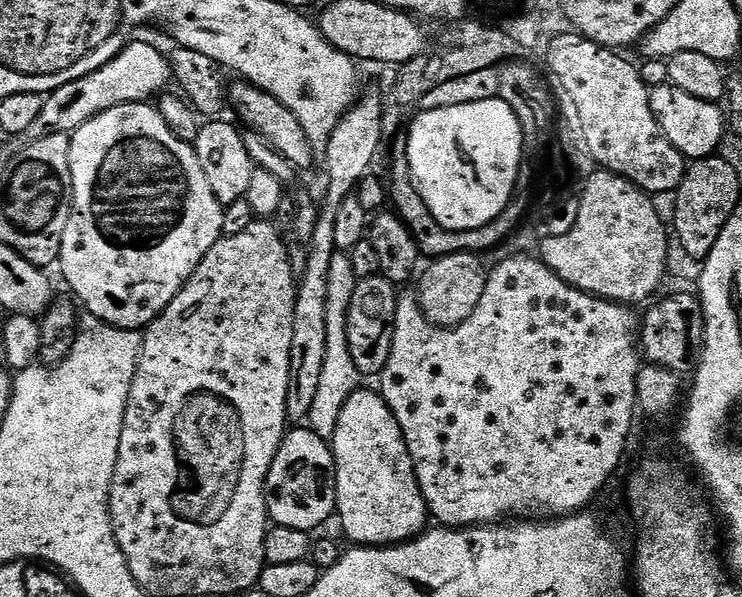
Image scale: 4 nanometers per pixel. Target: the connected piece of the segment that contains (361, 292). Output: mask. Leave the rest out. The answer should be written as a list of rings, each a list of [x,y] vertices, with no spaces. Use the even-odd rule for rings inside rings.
[[[383,274],[356,281],[353,301],[346,318],[346,338],[349,339],[350,355],[361,377],[379,377],[380,371],[390,362],[390,346],[394,342],[394,314],[398,299],[397,285]]]

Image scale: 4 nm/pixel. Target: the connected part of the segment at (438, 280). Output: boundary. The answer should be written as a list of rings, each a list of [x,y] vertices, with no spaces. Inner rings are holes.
[[[459,252],[458,254],[450,254],[449,256],[441,256],[433,259],[428,269],[423,269],[420,280],[420,292],[418,291],[418,299],[420,301],[420,309],[424,311],[427,320],[435,324],[437,328],[456,328],[462,322],[466,322],[466,318],[470,318],[470,314],[474,314],[474,310],[478,310],[478,306],[482,302],[482,294],[486,294],[486,282],[488,281],[489,269],[484,268],[484,264],[479,255],[475,252]]]

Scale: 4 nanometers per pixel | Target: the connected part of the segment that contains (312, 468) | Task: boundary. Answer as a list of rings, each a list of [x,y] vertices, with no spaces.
[[[296,426],[285,435],[268,471],[264,497],[273,525],[293,527],[307,533],[333,519],[336,512],[336,460],[329,441],[307,427]]]

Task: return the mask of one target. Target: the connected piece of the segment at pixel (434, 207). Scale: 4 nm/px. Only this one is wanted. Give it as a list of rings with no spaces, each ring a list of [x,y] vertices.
[[[478,102],[435,108],[429,112],[421,111],[411,121],[406,132],[412,181],[416,183],[416,188],[422,194],[430,214],[434,214],[436,221],[450,234],[478,230],[500,217],[516,193],[516,183],[524,166],[522,126],[513,123],[512,132],[500,132],[499,118],[480,116],[480,112],[482,106]]]

